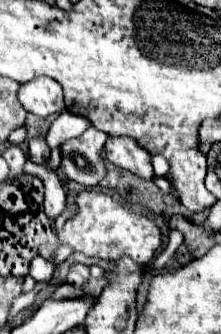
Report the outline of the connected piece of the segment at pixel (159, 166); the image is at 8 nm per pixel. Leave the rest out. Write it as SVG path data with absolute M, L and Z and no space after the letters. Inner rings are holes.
M162 155L152 156L152 164L154 168L154 179L163 176L169 172L169 163Z

